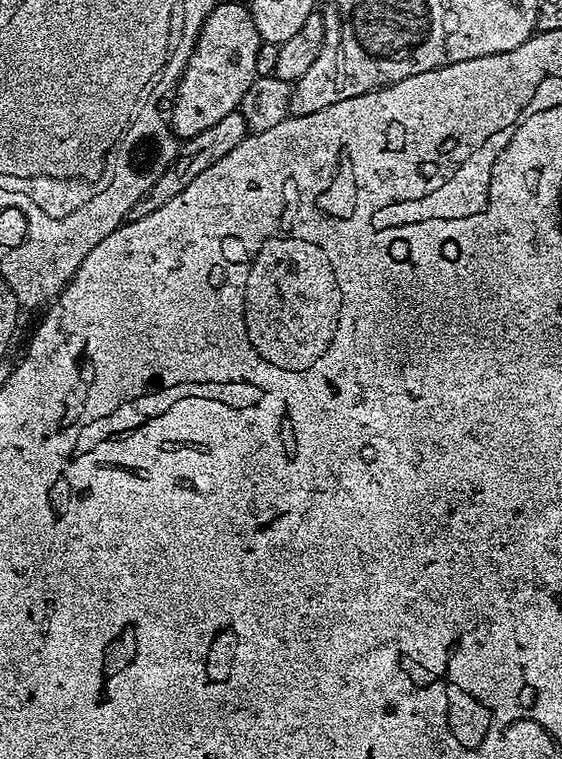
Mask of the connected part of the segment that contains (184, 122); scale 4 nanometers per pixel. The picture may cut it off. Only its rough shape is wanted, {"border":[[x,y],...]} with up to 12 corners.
{"border":[[220,2],[174,89],[181,141],[239,109],[261,43],[245,5]]}

